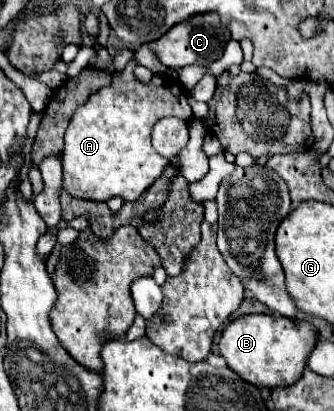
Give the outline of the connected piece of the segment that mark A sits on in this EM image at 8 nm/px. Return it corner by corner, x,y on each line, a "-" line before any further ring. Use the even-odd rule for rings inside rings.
130,60
122,72
114,72
112,84
94,92
86,104
82,104
66,130
66,144
62,152
62,166
64,166
64,182
62,188
84,200
98,200
106,202
112,196
120,196
122,200
138,200
138,196
154,184
162,176
162,172
170,166
170,160
154,152
150,144
150,130
158,118
176,116
176,118
192,118
192,110
186,98
186,92
180,88
178,82
172,82
164,76
154,76
148,84
142,84
134,78
136,62

